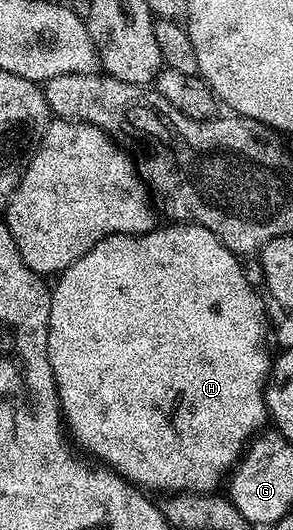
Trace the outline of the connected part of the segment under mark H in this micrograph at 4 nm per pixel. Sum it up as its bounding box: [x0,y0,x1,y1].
[48,223,272,495]

